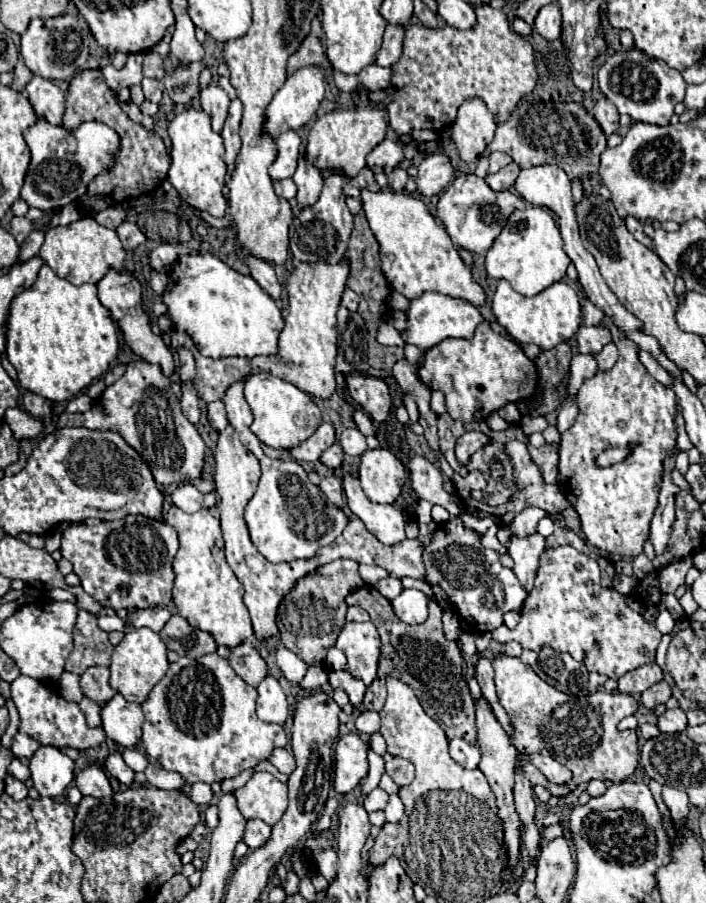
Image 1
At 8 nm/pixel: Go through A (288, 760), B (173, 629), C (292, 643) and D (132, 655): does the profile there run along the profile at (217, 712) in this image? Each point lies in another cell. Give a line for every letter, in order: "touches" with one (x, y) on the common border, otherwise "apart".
A: touches (274, 749)
B: touches (197, 657)
C: apart
D: touches (155, 684)

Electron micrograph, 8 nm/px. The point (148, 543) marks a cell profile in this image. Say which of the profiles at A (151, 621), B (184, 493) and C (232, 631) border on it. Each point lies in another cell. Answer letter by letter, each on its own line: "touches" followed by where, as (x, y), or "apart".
A: touches (142, 608)
B: apart
C: touches (174, 557)

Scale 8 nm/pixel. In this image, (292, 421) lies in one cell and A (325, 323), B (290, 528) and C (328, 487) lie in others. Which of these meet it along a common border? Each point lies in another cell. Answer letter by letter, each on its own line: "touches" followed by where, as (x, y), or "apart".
A: touches (286, 381)
B: touches (251, 413)
C: apart

